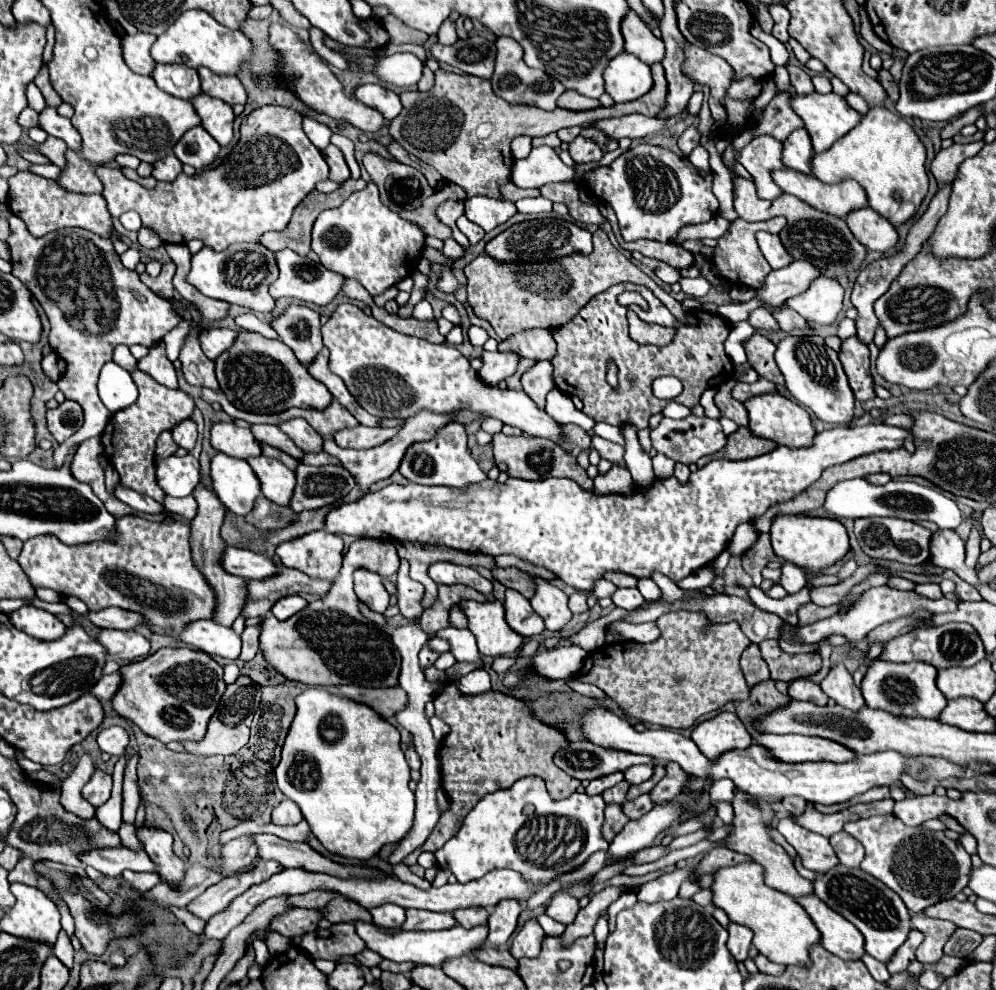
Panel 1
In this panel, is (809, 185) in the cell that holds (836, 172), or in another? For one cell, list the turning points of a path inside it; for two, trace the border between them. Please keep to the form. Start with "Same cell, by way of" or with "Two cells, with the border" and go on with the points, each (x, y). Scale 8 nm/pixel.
Two cells, with the border (812, 174), (816, 176), (818, 180), (821, 180), (826, 184), (833, 185), (842, 183), (844, 180), (847, 179), (855, 180), (866, 191), (868, 205)

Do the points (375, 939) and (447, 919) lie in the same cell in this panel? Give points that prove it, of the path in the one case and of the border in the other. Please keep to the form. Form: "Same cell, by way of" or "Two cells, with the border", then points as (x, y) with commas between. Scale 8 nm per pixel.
Two cells, with the border (382, 929), (383, 932), (396, 932), (396, 930), (406, 930), (407, 932), (424, 930), (426, 932), (426, 930), (436, 931), (453, 928), (457, 924)

